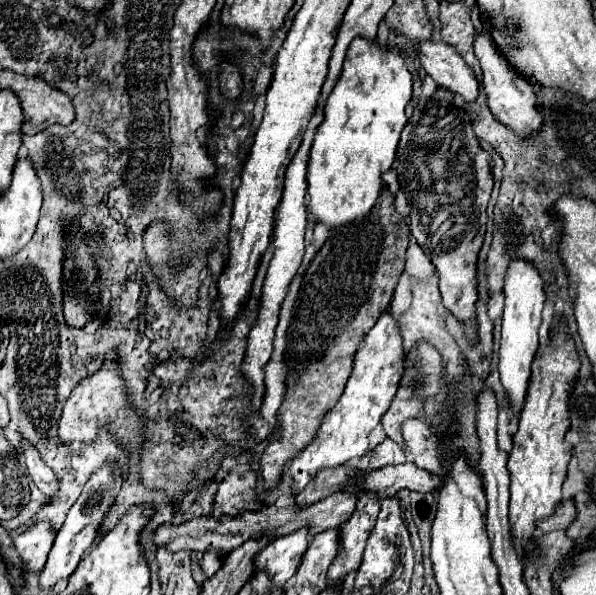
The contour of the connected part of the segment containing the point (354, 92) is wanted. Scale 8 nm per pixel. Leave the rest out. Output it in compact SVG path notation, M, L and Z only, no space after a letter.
M355 38L347 50L341 76L327 100L323 122L313 138L309 166L307 166L307 212L331 230L365 218L375 206L381 188L383 174L391 170L397 154L399 136L405 128L405 106L411 100L411 74L403 62L403 56L389 48L379 48L377 42Z

